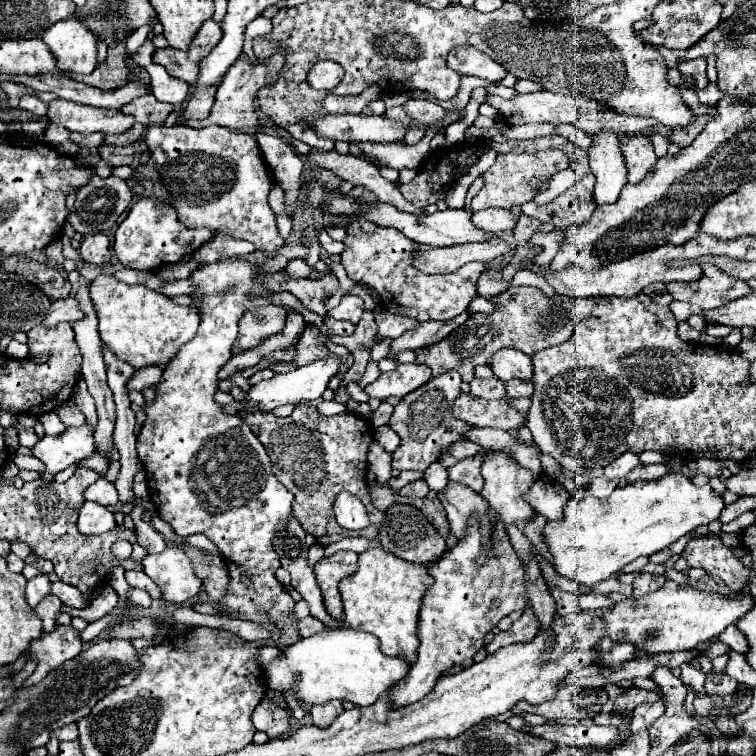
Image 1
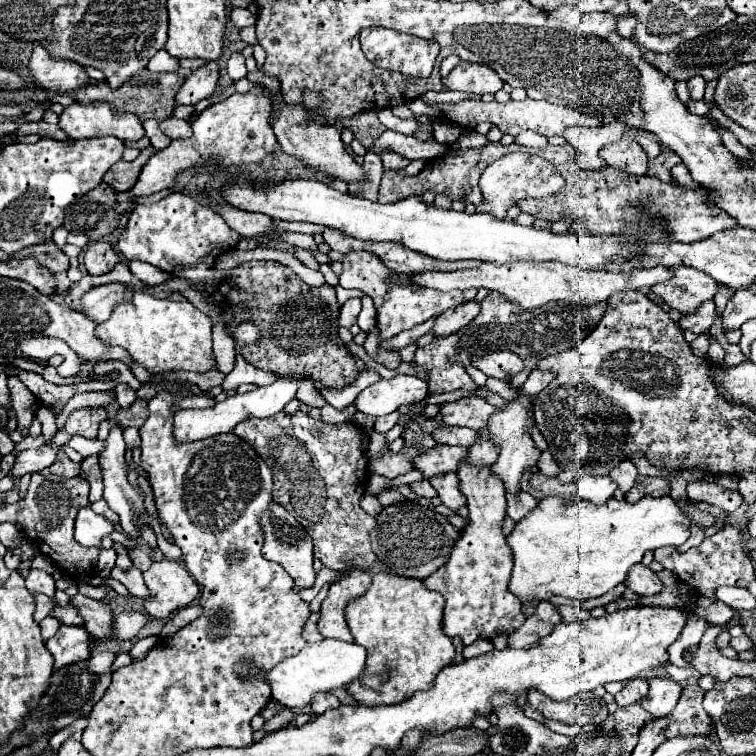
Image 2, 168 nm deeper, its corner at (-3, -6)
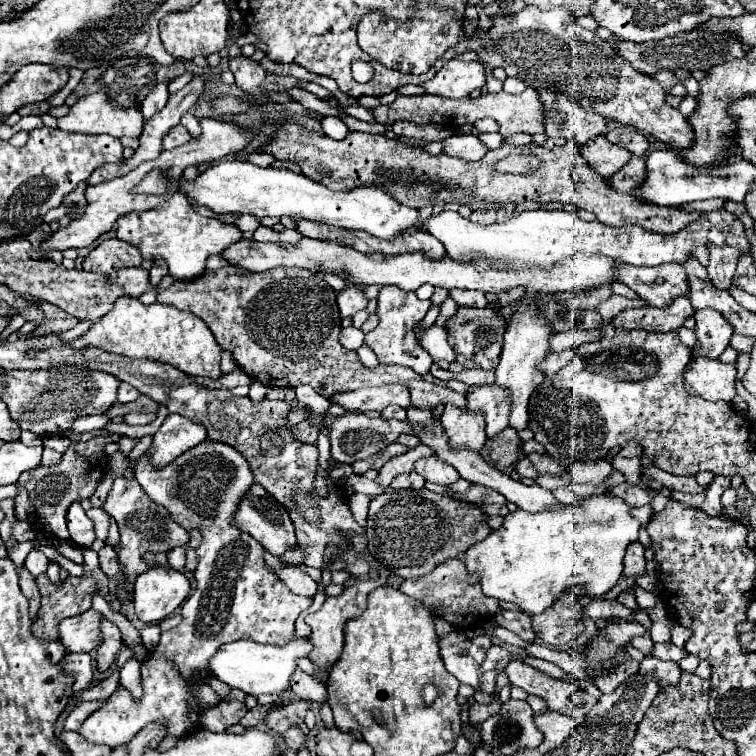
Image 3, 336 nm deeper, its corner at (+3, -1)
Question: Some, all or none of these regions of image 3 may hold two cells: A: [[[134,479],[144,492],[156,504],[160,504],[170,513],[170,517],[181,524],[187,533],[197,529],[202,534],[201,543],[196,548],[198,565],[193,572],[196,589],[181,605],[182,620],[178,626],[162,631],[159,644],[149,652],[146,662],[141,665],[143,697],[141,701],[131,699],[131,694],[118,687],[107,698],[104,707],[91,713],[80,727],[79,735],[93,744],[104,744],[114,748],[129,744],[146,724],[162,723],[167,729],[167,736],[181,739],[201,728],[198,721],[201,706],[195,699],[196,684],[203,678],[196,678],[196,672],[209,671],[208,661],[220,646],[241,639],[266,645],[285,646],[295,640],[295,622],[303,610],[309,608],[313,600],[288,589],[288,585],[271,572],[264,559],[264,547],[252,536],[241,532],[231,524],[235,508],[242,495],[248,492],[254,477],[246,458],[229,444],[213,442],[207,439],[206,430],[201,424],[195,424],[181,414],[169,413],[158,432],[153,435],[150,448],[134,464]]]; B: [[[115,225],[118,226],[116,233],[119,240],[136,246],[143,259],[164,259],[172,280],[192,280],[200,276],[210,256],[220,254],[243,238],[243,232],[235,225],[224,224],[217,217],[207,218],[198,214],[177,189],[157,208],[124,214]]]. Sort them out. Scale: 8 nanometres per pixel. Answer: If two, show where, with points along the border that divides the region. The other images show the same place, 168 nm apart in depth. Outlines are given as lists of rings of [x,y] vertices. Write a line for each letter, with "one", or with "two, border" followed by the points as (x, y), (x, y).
A: two, border (207, 439), (187, 449), (163, 467), (153, 467), (148, 462), (145, 454)
B: one

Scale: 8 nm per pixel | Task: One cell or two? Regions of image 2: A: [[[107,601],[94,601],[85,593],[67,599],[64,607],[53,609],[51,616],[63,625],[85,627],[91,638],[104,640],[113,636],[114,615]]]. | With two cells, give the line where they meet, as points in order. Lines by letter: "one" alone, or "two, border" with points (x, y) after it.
A: two, border (67, 603), (70, 603), (79, 614), (83, 620), (83, 626)

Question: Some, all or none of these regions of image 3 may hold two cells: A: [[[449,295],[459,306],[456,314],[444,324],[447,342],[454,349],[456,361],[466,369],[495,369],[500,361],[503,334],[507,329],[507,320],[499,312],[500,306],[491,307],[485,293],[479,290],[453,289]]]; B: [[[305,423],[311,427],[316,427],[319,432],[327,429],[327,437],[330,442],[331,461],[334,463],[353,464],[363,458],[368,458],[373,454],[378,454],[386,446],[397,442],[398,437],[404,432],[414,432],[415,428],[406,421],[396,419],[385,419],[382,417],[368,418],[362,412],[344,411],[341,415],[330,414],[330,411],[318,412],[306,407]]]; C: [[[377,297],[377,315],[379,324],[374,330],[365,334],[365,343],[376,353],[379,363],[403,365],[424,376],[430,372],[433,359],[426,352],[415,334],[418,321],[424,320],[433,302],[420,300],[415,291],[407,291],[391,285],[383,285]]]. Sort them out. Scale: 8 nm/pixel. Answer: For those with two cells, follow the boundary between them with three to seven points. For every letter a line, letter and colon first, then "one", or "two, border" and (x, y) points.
A: two, border (489, 306), (473, 307), (463, 305), (459, 307)
B: one
C: one

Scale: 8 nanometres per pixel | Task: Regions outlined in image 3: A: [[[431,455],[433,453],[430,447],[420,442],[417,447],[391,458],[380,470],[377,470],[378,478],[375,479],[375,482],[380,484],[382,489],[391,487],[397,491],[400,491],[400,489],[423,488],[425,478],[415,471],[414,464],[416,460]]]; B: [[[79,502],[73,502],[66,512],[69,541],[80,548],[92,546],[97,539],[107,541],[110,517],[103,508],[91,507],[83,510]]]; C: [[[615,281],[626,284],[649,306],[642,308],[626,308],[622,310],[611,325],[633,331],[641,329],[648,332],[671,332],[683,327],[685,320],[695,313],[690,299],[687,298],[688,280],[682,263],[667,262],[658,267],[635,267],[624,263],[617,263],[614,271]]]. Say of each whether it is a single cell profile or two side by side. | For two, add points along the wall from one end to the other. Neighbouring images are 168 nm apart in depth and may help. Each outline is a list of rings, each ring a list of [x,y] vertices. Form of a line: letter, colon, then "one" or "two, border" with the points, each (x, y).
A: two, border (414, 471), (399, 473), (390, 482), (390, 486)
B: two, border (86, 512), (85, 514), (93, 523), (96, 537)
C: two, border (686, 295), (676, 296), (669, 303), (657, 307), (649, 306)

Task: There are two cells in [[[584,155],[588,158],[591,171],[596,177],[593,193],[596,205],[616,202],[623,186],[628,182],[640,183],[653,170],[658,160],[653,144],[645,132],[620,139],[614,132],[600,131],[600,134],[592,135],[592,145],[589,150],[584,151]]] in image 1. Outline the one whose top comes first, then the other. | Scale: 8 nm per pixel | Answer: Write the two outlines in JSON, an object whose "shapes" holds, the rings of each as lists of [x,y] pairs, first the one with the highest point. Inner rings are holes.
{"shapes":[[[[600,131],[600,134],[592,135],[592,145],[584,151],[596,177],[593,193],[596,205],[616,202],[623,186],[628,183],[620,140],[614,132]]],[[[647,133],[622,138],[620,148],[627,166],[628,182],[640,183],[653,170],[658,160]]]]}

